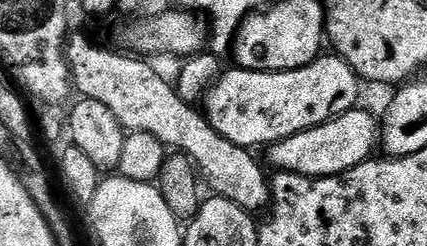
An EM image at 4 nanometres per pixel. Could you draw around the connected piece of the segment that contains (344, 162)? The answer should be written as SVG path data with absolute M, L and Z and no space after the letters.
M361 108L348 109L343 115L319 127L299 131L299 135L291 135L268 146L269 161L274 165L272 168L283 173L298 173L304 177L334 177L370 160L374 156L373 148L376 150L379 145L379 121L376 116L373 118L367 110Z

